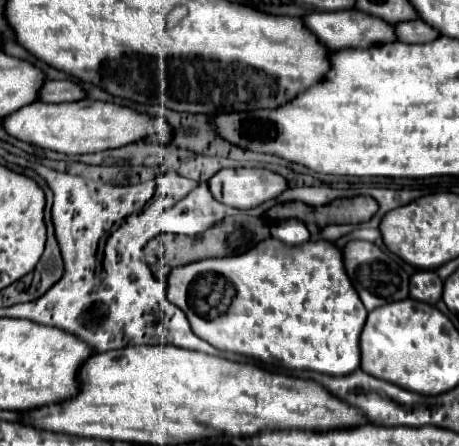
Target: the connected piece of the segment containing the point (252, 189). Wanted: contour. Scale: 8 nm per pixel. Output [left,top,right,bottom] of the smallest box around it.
[209,169,287,209]

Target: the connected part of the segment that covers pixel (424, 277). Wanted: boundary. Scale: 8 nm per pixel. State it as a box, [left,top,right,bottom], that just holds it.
[411,271,443,305]

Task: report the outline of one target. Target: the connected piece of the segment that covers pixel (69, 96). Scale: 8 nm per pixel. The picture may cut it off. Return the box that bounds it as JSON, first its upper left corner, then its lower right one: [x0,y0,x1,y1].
[39,81,83,103]

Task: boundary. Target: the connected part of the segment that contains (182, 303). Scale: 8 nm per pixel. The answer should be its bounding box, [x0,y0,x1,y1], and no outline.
[167,239,367,375]

